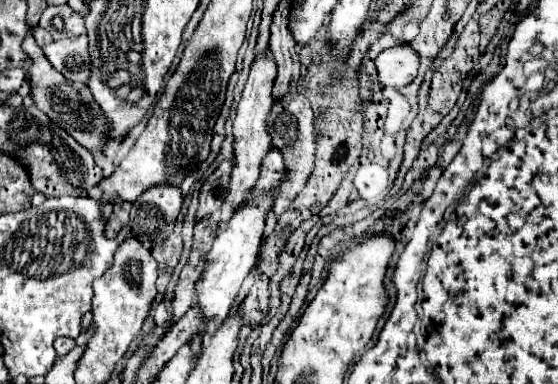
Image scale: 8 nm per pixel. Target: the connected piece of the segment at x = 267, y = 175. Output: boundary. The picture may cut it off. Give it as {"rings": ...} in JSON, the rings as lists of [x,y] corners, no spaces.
{"rings":[[[272,149],[262,161],[260,183],[256,183],[254,191],[272,191],[272,187],[276,187],[276,183],[280,183],[282,177],[284,177],[284,159],[280,151]]]}

